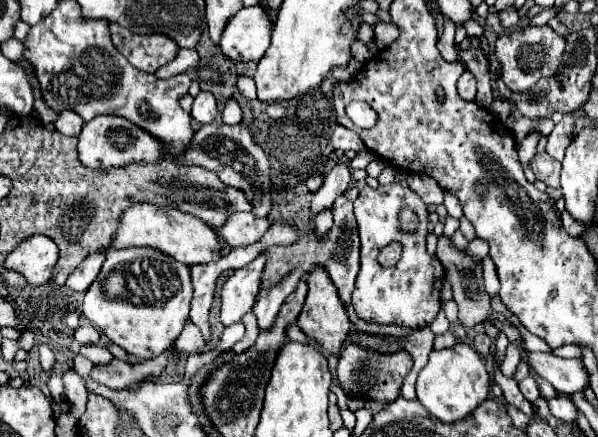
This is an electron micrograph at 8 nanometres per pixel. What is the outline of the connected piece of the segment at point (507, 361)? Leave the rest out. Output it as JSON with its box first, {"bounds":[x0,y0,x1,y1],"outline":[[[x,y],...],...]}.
{"bounds":[500,339,524,377],"outline":[[[524,339],[514,341],[514,343],[508,343],[506,357],[504,357],[502,365],[500,365],[500,369],[502,369],[502,373],[504,373],[506,377],[514,377],[514,369],[516,369],[516,365],[520,363],[520,353],[522,353],[522,349],[524,349]]]}

